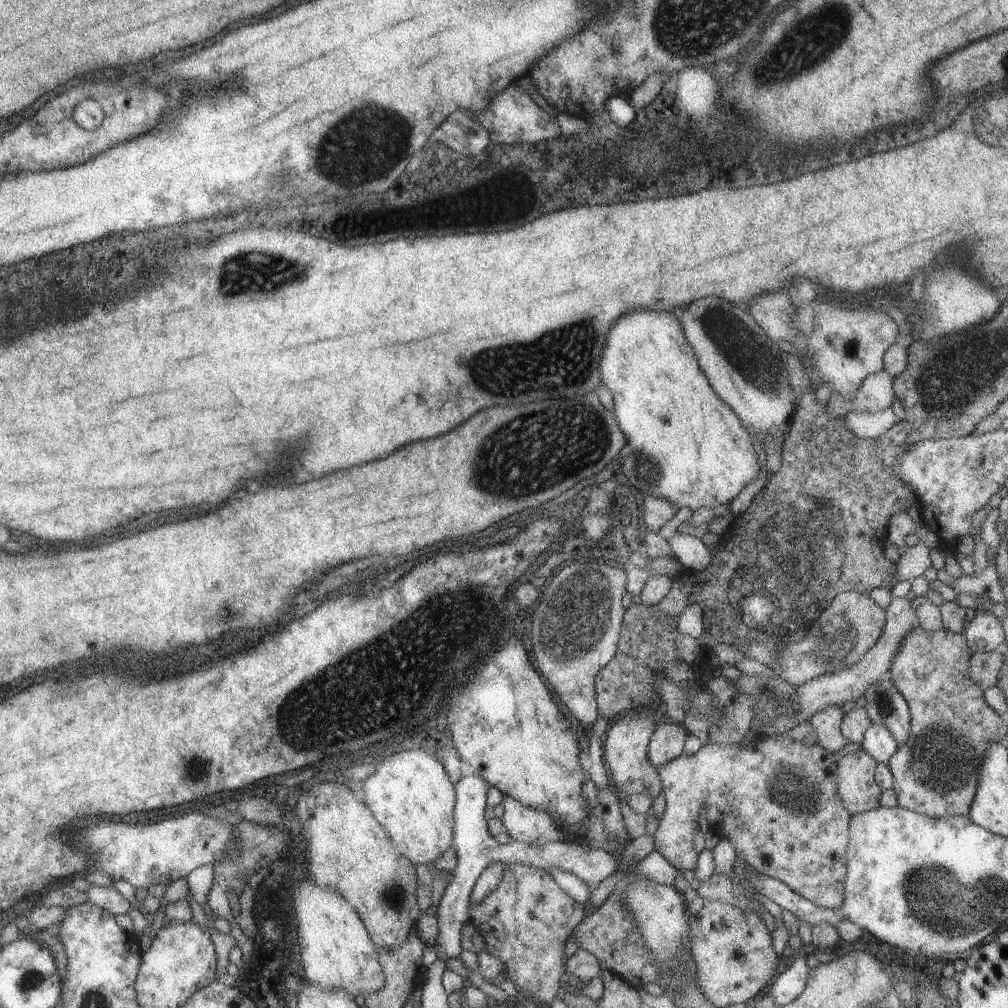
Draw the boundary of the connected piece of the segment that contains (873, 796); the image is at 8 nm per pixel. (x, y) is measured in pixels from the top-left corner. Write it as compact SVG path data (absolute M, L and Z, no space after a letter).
M862 748L836 762L836 795L851 815L879 807L881 789L873 781L876 762Z

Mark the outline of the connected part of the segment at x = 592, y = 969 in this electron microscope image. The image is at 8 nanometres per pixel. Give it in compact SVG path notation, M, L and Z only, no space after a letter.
M577 949L572 956L566 960L566 978L573 985L567 984L569 993L580 994L581 989L591 982L596 976L600 976L598 960L586 950Z

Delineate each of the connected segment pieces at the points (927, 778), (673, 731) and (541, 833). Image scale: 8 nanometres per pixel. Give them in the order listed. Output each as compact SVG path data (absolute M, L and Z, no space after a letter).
M917 625L900 642L890 664L890 677L894 687L905 699L910 712L910 729L907 740L899 745L885 763L891 773L897 808L907 809L929 818L967 817L979 782L982 760L988 745L1004 742L1007 727L1002 718L985 702L982 688L970 677L969 645L962 633L952 633L947 629L933 632Z
M673 721L655 728L646 748L647 760L651 766L657 770L660 765L681 755L686 736L683 724Z
M507 795L502 798L500 804L504 810L500 819L513 842L543 846L548 842L566 840L569 837L554 827L546 812L523 806Z

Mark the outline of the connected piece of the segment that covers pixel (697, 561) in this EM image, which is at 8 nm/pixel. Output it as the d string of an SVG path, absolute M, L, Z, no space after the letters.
M677 532L668 543L677 563L689 571L699 572L711 564L712 554L700 538Z

